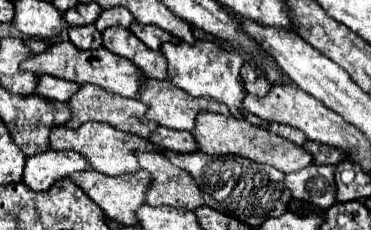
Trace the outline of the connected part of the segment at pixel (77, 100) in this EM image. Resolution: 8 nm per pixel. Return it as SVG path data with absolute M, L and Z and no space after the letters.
M96 84L80 86L80 90L70 98L68 104L72 108L72 118L66 124L68 128L80 128L84 122L90 122L90 120L106 122L116 128L126 128L134 120L136 104L140 112L140 102L134 102L134 100L128 102L128 98L110 94Z

